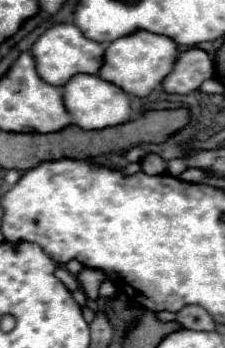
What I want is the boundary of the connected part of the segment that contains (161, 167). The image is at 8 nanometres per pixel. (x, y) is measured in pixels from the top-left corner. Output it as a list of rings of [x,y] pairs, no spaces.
[[[149,153],[149,155],[145,155],[145,159],[141,163],[141,169],[147,175],[161,175],[161,173],[165,173],[165,161],[159,155]]]

